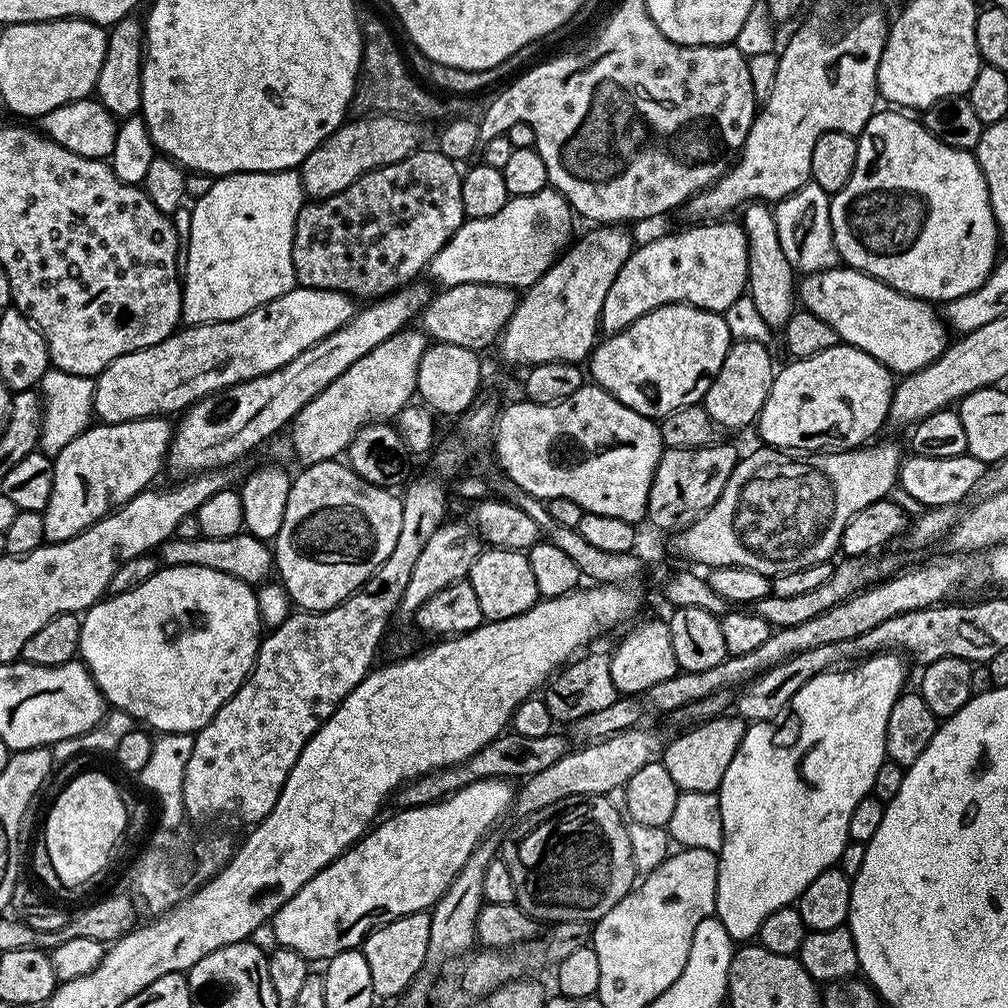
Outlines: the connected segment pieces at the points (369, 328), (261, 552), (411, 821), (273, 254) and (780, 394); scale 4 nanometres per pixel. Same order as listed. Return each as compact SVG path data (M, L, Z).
M413 283L381 298L365 303L334 334L322 338L314 346L302 350L298 358L286 362L270 374L238 382L212 396L204 396L189 406L179 417L168 448L167 467L177 472L177 477L188 478L209 470L224 470L227 464L236 464L248 456L263 440L268 440L279 428L287 429L292 419L334 378L346 374L358 358L370 354L374 346L386 342L394 334L409 327L413 318L419 317L430 299L430 291L424 284Z
M245 530L234 534L234 538L173 538L161 544L158 549L161 565L172 570L203 570L230 574L246 586L259 586L269 579L274 572L274 552L265 541L259 540Z
M504 778L479 780L459 788L437 804L423 804L417 808L393 811L389 820L381 819L367 834L360 837L347 852L330 862L290 902L286 902L270 921L276 935L275 943L281 948L298 950L309 962L327 962L339 952L360 948L364 937L373 928L394 922L403 916L431 909L440 895L454 882L458 870L466 866L472 851L485 839L492 828L514 804L514 788Z
M235 172L214 179L210 192L191 205L190 238L186 266L182 269L183 323L217 324L242 314L250 314L258 306L286 294L297 287L292 261L294 226L301 208L306 203L300 173Z
M843 342L835 344L822 354L805 360L792 360L777 371L772 379L770 394L760 411L758 429L765 445L781 450L803 450L805 453L821 450L847 450L867 445L880 427L885 427L892 389L893 373L878 363L873 356Z

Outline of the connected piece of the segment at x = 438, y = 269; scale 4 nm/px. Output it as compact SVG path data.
M555 187L538 190L538 194L511 197L506 206L502 206L498 214L490 214L490 218L465 219L450 242L434 254L426 269L427 275L432 275L441 289L463 284L497 284L526 290L534 286L569 247L573 239L572 220L571 206Z

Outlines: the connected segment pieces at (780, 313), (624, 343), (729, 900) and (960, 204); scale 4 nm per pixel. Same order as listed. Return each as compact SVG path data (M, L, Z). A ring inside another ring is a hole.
M753 202L743 209L742 215L744 233L748 239L747 295L752 295L752 308L766 327L783 330L798 308L798 273L786 254L782 254L775 211L767 203Z
M689 304L658 306L630 322L630 326L622 331L605 335L597 343L590 357L591 383L618 398L618 402L630 406L630 410L653 418L668 416L682 406L699 404L706 390L710 390L710 382L718 370L722 370L722 362L726 362L726 354L734 342L734 335L724 319L721 313Z
M878 652L875 656L863 657L855 666L844 666L839 670L829 670L810 678L810 682L806 682L802 686L802 690L798 690L798 694L794 694L790 705L790 713L792 712L793 718L796 719L796 737L789 744L776 744L776 732L772 729L771 723L752 722L745 727L742 742L738 746L730 766L726 766L726 774L722 774L722 782L718 789L724 845L718 853L715 917L722 922L722 926L726 926L726 934L730 934L732 941L748 942L759 937L760 927L767 916L774 914L774 910L779 908L795 905L799 901L800 895L806 890L806 886L810 886L810 882L814 882L814 878L818 878L818 874L822 874L822 870L833 867L839 861L842 850L849 841L850 814L854 814L854 806L858 806L858 802L862 802L862 798L872 792L878 768L886 760L884 755L886 722L890 722L890 710L894 710L894 702L906 688L904 660L903 655L895 652Z
M877 110L872 113L870 122L866 122L866 126L856 141L858 162L854 162L854 174L850 174L850 182L846 182L846 186L842 186L842 190L838 190L831 197L830 222L834 230L834 246L838 250L841 261L847 267L857 268L859 272L881 280L896 292L907 296L919 296L920 299L929 302L937 302L936 300L947 302L962 294L970 294L974 290L978 290L978 286L982 286L982 282L986 282L986 278L998 263L998 257L996 257L996 252L998 253L996 219L992 213L990 194L980 164L972 152L958 150L954 146L946 146L946 142L934 138L934 134L930 134L930 130L926 130L919 119L911 120L908 117L911 115L900 110L888 111L892 112Z

